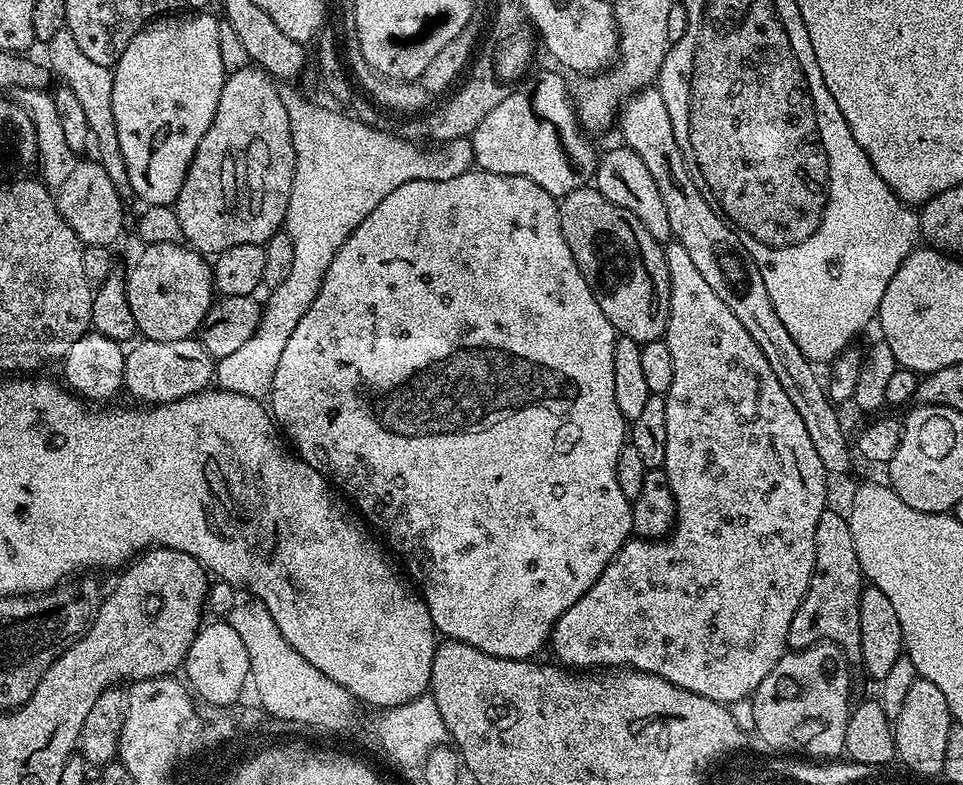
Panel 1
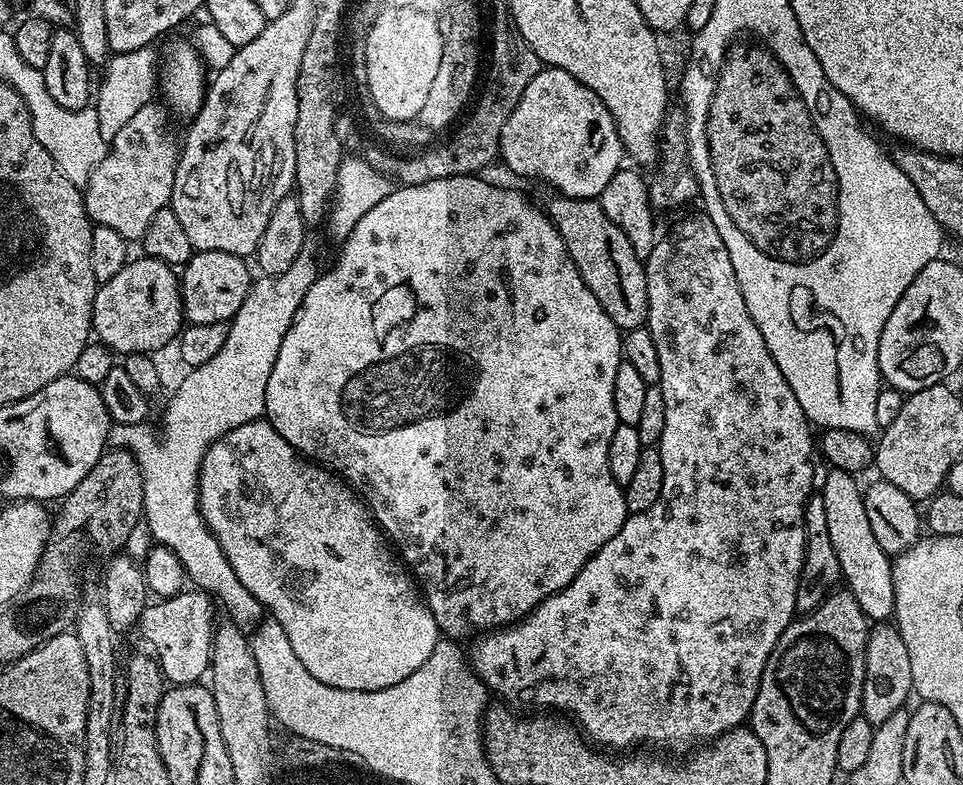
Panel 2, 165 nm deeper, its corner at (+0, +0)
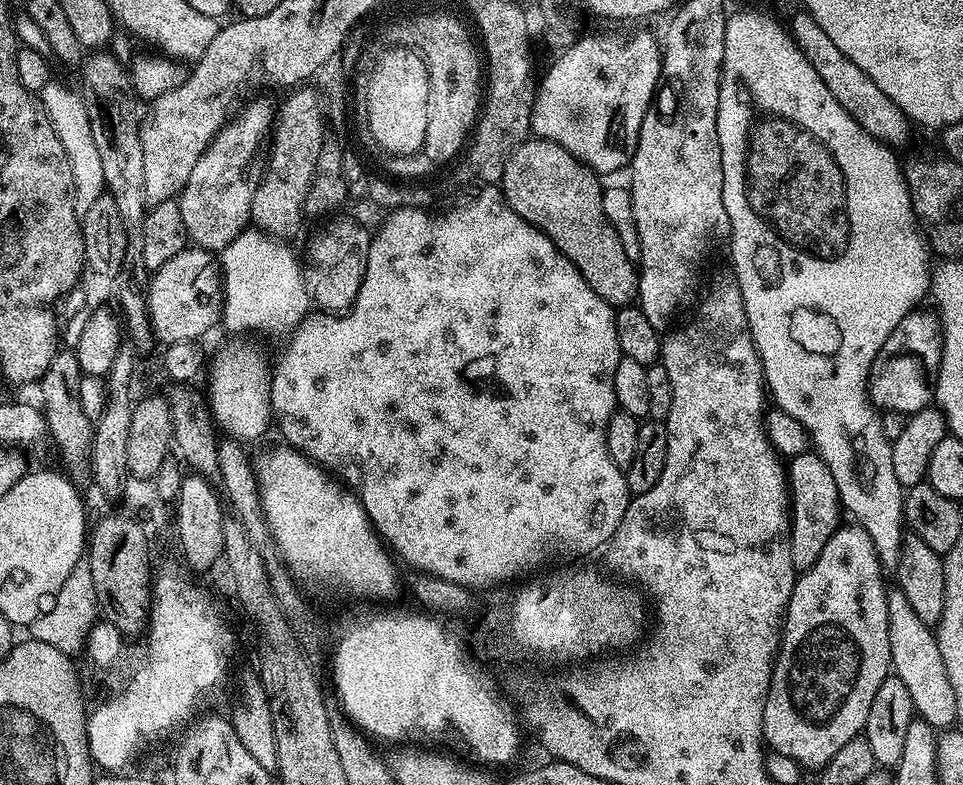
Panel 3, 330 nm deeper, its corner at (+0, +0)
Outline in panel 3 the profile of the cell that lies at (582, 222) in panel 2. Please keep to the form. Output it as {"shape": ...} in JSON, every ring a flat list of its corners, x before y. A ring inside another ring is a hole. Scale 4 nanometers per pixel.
{"shape":[[529,138,523,140,517,148,512,151,506,162,506,170,502,170,502,178,498,187,504,194,504,201,526,222,530,222,566,258,570,258,572,265,586,278,590,290,598,294,613,309,626,308,637,303,640,295,640,278,637,265,630,258,626,258,626,250,622,250,622,238,610,226,606,218,606,210,602,210,602,198,604,188,600,184,601,177,593,172,591,168,584,165,574,154,567,152,562,146,551,144,549,140]]}

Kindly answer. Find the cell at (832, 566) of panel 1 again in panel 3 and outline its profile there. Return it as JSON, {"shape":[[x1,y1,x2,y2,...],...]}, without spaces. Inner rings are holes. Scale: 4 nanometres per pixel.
{"shape":[[810,450,806,454,791,457,786,468,788,474,788,491,790,493,790,562,794,562,797,573,810,570,814,562,818,562,818,554,826,547,826,542,841,527,842,505,838,486,834,482,834,474,830,474,830,466,820,457,819,452]]}

